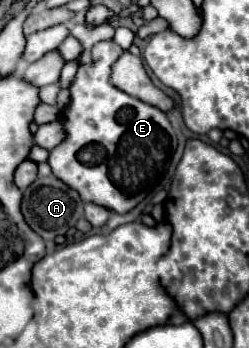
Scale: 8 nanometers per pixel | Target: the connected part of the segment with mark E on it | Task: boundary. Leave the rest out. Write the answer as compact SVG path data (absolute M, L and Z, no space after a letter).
M96 42L92 46L92 66L80 64L72 84L70 84L70 104L60 112L60 122L66 128L66 138L50 152L48 164L52 168L52 174L58 176L58 180L62 180L64 184L70 184L70 188L74 188L84 202L94 202L100 204L104 208L110 208L112 212L124 214L130 212L136 204L140 204L148 190L148 186L154 184L156 174L162 174L164 168L168 168L168 162L176 150L176 130L172 128L168 116L118 90L114 84L110 84L110 68L112 64L122 56L122 48L116 42Z

